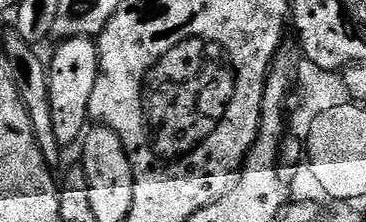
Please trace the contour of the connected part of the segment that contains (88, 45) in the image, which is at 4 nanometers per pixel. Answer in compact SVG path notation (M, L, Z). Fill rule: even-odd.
M74 37L68 41L59 41L56 46L51 61L49 57L49 103L53 111L53 135L57 135L60 147L67 147L75 140L76 144L84 136L89 125L89 98L93 96L93 87L99 74L99 47L90 37Z

